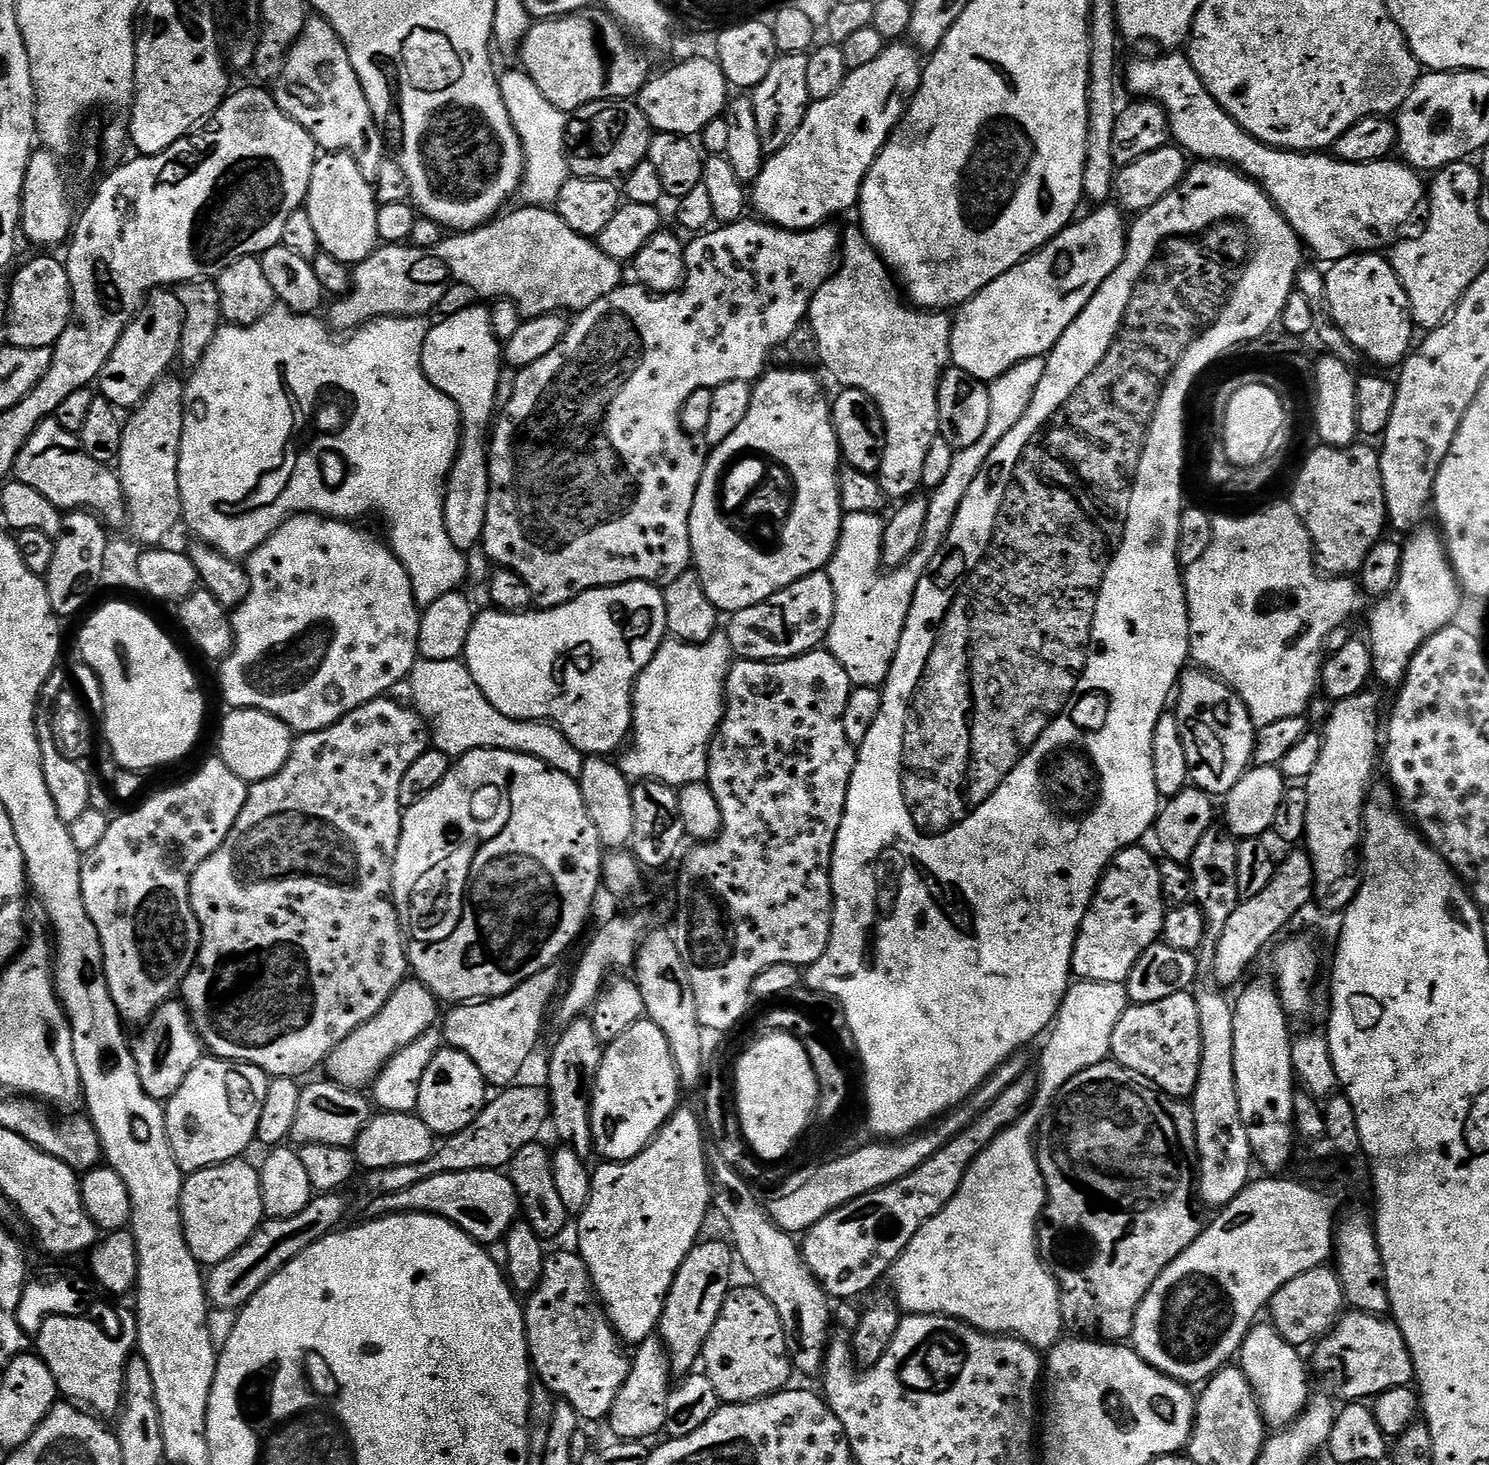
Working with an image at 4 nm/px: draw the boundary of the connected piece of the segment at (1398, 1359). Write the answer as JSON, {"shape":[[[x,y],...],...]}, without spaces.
{"shape":[[[1345,1311],[1331,1332],[1315,1345],[1314,1351],[1312,1360],[1310,1356],[1311,1371],[1328,1380],[1331,1391],[1344,1402],[1363,1401],[1364,1395],[1375,1398],[1386,1390],[1409,1387],[1416,1379],[1414,1362],[1406,1338],[1402,1338],[1402,1330],[1384,1316]]]}

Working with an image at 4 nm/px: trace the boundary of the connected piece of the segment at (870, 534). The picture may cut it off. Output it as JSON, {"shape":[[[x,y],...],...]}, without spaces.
{"shape":[[[1043,356],[1028,358],[988,384],[990,418],[986,422],[986,430],[974,446],[954,451],[954,462],[950,462],[946,482],[942,482],[942,486],[928,496],[928,517],[922,542],[902,567],[884,569],[882,540],[885,521],[877,513],[850,513],[840,523],[840,537],[826,569],[834,586],[834,618],[828,631],[826,648],[834,658],[838,658],[838,662],[842,662],[842,670],[846,670],[855,687],[880,688],[888,679],[918,582],[935,560],[937,552],[943,548],[950,526],[958,514],[958,506],[962,506],[966,490],[970,490],[982,466],[986,466],[986,458],[994,454],[994,446],[998,446],[998,442],[1002,442],[1002,438],[1006,438],[1006,434],[1022,422],[1026,410],[1030,410],[1034,390],[1038,390],[1038,382],[1042,382],[1047,365],[1047,359]]]}

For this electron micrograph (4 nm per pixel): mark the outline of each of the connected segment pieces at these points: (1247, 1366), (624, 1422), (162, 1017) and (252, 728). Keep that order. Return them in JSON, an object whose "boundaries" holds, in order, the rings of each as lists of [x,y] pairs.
{"boundaries":[[[[1257,1322],[1248,1332],[1238,1353],[1238,1367],[1244,1371],[1250,1386],[1256,1395],[1260,1412],[1264,1415],[1265,1425],[1269,1429],[1279,1430],[1293,1424],[1308,1405],[1308,1376],[1310,1368],[1302,1357],[1301,1349],[1296,1348],[1271,1322]]],[[[659,1335],[648,1336],[635,1345],[630,1356],[628,1377],[622,1382],[622,1390],[618,1390],[618,1398],[614,1398],[614,1406],[608,1412],[606,1424],[612,1427],[617,1441],[642,1440],[651,1441],[651,1436],[661,1435],[665,1431],[666,1402],[670,1391],[670,1369],[668,1352]]],[[[176,998],[160,1007],[146,1022],[144,1030],[137,1040],[135,1037],[132,1044],[132,1054],[140,1068],[140,1081],[150,1098],[167,1102],[176,1093],[178,1086],[186,1082],[186,1074],[194,1070],[206,1049],[192,1028],[192,1019],[188,1016],[187,1008]]],[[[238,708],[227,713],[229,716],[220,724],[220,752],[219,759],[238,778],[242,778],[249,785],[259,780],[270,778],[286,766],[292,753],[294,733],[287,724],[276,716],[266,714],[262,710],[253,708]]]]}

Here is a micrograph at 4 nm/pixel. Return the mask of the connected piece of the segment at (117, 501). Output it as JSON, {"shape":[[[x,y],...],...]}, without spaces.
{"shape":[[[54,418],[42,421],[34,434],[30,434],[16,459],[14,476],[26,486],[34,486],[55,508],[87,510],[108,526],[125,523],[126,505],[119,475],[109,465],[94,462],[94,458],[87,456],[79,435],[62,430]]]}

